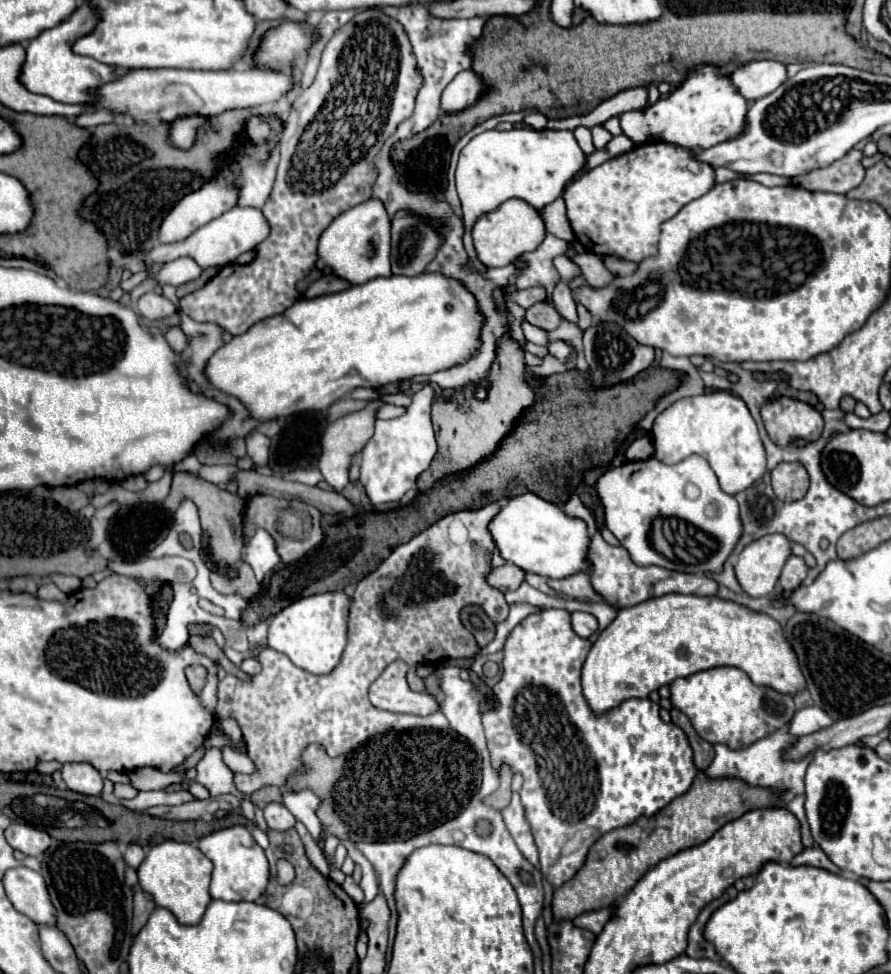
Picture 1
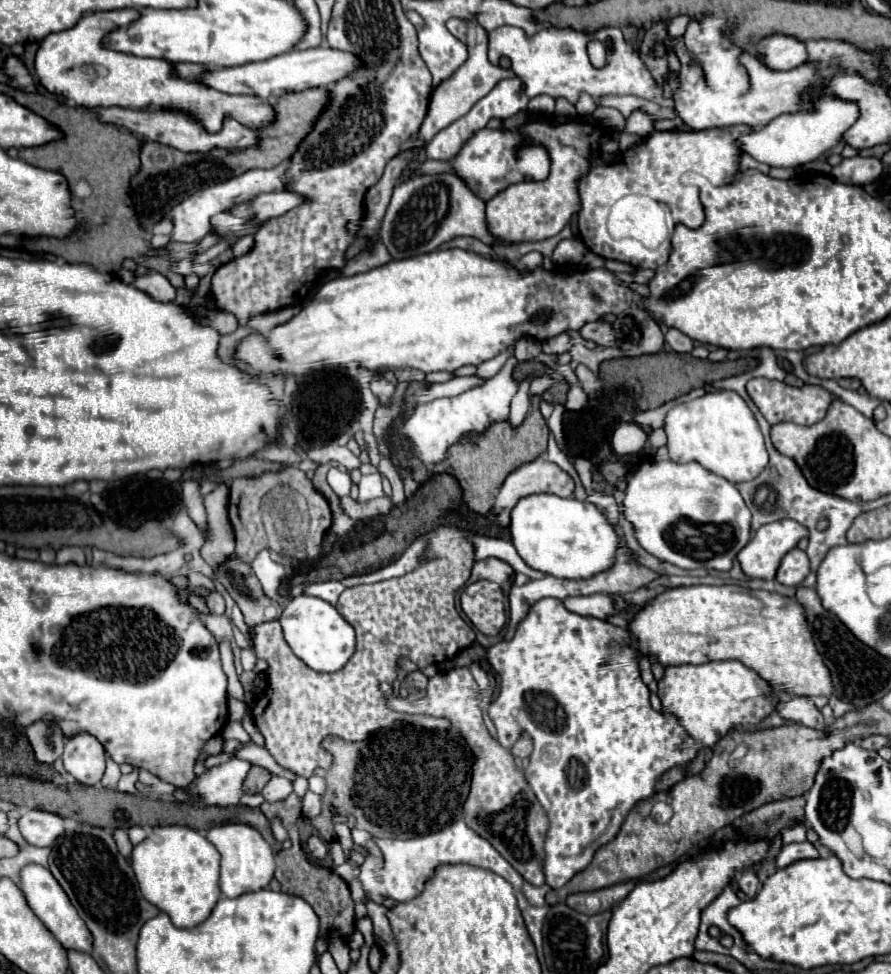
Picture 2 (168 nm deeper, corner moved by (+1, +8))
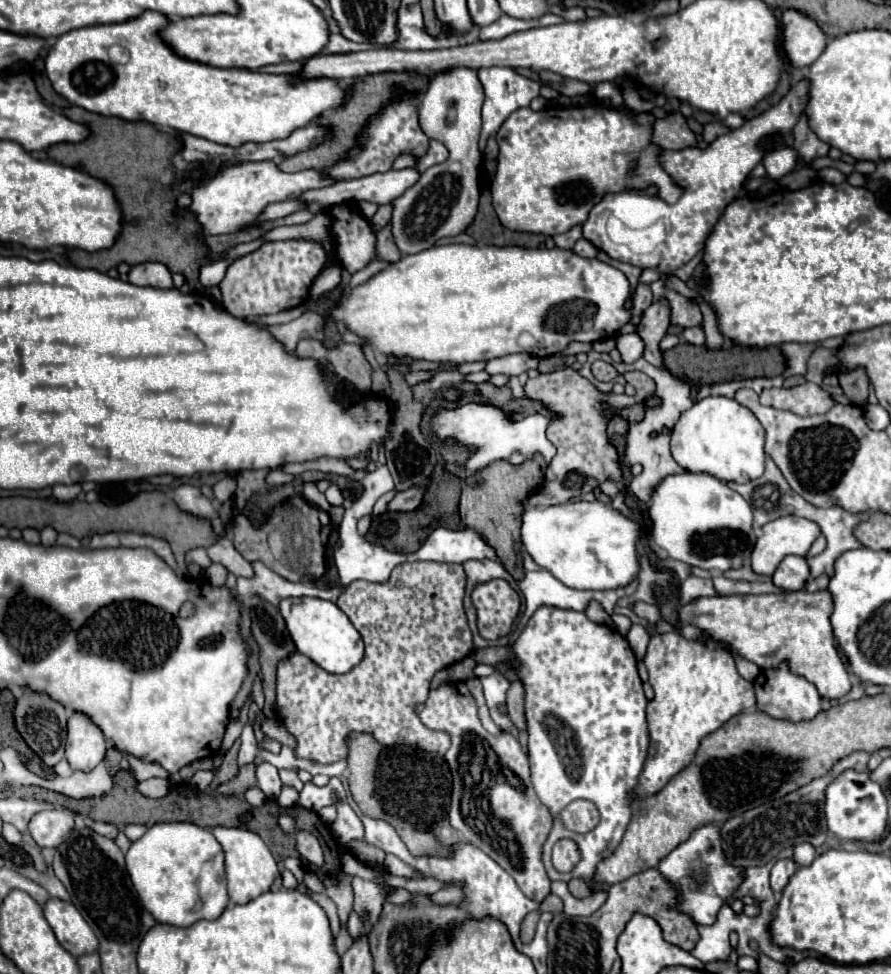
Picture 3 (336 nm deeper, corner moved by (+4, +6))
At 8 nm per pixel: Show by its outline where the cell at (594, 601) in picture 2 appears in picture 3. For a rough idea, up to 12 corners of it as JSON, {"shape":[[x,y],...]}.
{"shape":[[635,604],[637,616],[645,618],[655,626],[661,620],[659,606],[645,604]]}

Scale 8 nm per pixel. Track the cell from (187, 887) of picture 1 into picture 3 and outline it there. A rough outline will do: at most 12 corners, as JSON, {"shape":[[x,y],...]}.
{"shape":[[191,822],[153,824],[125,854],[157,924],[229,906],[225,852]]}

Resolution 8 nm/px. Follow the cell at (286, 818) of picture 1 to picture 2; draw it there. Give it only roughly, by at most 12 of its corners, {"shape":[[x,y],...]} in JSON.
{"shape":[[272,774],[262,790],[264,800],[282,804],[292,794],[292,782]]}

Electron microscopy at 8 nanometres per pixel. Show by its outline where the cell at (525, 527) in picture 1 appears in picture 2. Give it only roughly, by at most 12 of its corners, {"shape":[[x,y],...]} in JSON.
{"shape":[[530,494],[510,536],[534,570],[582,580],[618,538],[576,498]]}

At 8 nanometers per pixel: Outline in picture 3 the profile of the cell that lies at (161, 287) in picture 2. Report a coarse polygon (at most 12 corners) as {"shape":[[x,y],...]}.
{"shape":[[161,262],[131,266],[135,286],[173,288],[171,272]]}

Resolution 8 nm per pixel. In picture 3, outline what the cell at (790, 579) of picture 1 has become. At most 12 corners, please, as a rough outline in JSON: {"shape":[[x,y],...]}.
{"shape":[[787,556],[773,574],[785,592],[803,590],[809,580],[807,560]]}

